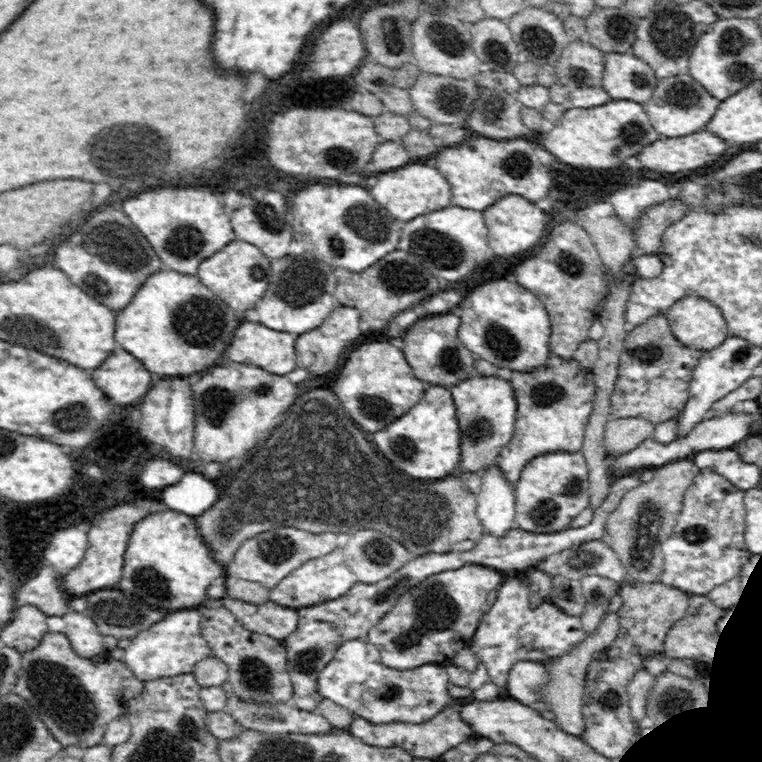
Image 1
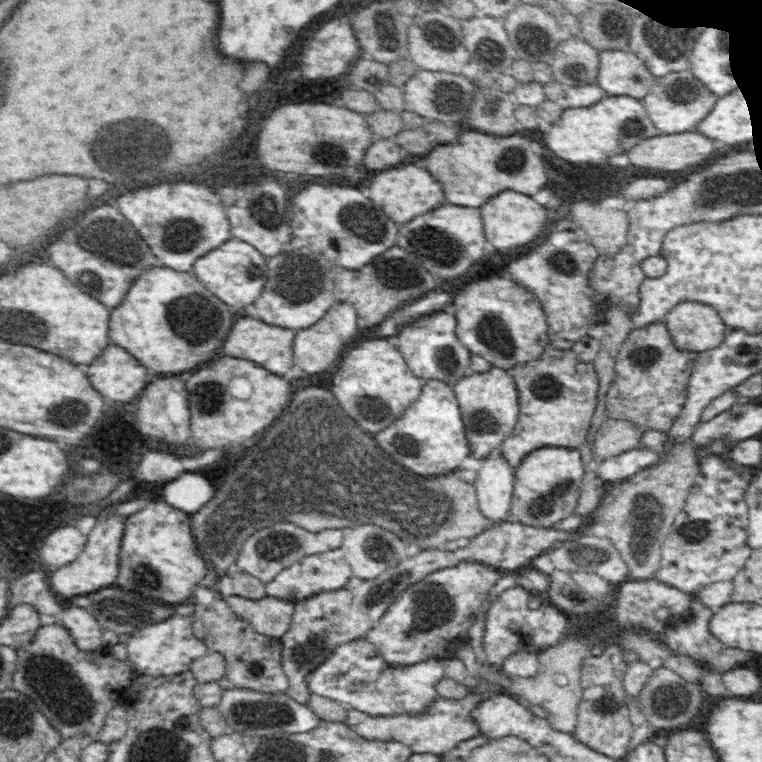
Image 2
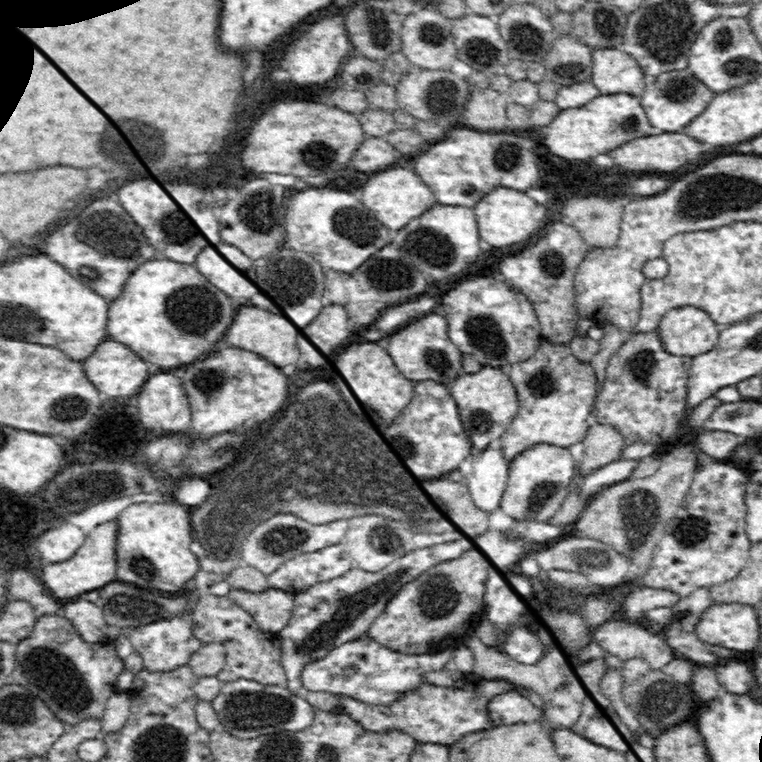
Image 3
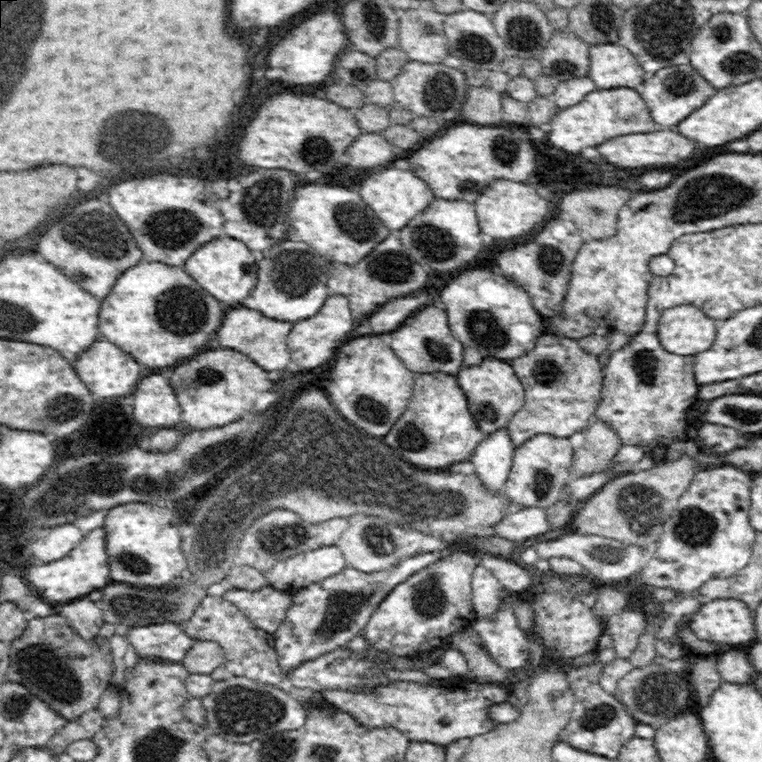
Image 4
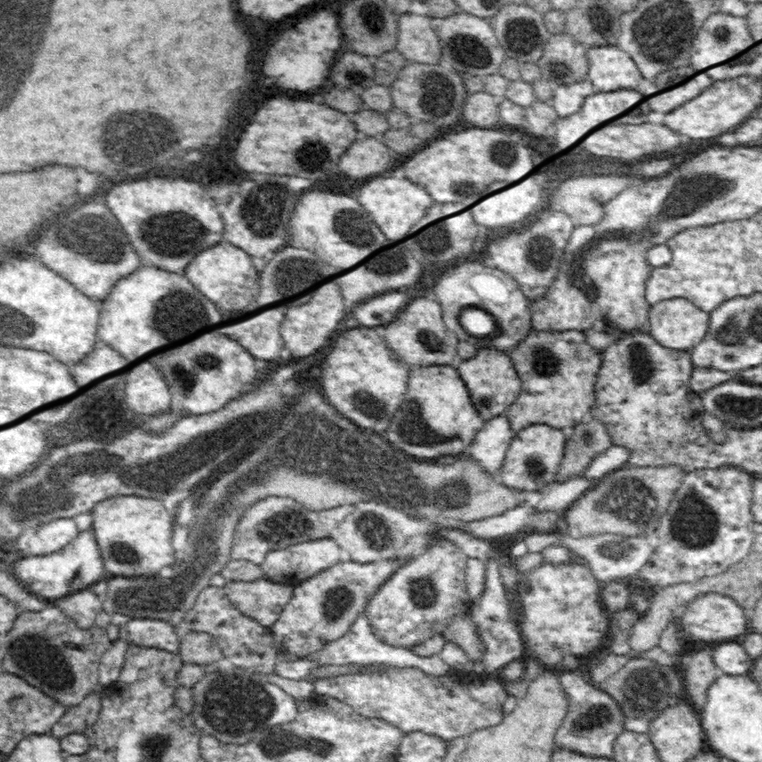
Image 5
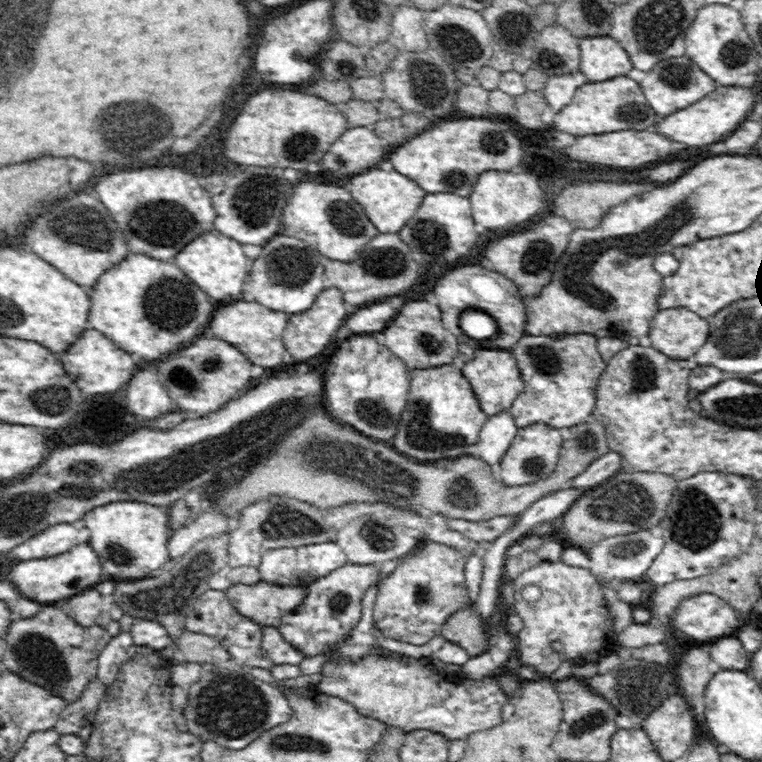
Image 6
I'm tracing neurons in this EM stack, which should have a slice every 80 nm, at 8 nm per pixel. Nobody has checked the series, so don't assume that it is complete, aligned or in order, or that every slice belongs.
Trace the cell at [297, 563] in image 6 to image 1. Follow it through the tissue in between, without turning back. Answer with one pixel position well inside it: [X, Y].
[326, 579]

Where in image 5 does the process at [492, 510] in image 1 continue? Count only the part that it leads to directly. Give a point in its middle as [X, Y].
[489, 448]

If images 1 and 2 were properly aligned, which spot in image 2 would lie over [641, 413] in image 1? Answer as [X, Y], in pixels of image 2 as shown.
[641, 413]

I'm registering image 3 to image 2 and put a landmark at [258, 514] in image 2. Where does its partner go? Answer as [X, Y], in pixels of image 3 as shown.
[262, 511]

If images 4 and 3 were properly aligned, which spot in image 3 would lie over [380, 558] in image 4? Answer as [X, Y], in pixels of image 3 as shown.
[386, 553]

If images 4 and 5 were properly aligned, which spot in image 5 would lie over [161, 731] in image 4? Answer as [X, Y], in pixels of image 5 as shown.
[159, 727]

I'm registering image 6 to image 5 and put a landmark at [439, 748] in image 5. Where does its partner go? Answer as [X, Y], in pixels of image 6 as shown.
[440, 751]

